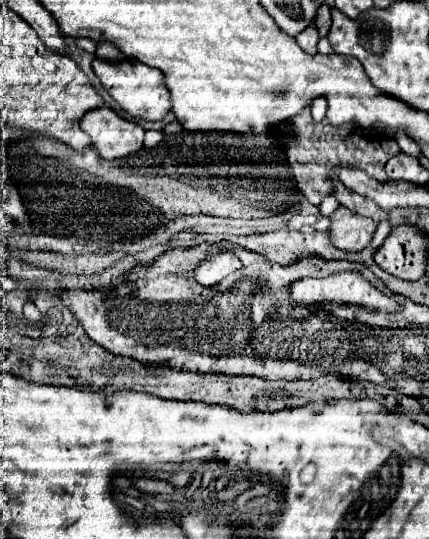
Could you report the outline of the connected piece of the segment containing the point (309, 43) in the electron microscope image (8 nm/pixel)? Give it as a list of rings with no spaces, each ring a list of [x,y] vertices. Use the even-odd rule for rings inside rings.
[[[316,27],[306,29],[302,35],[296,35],[296,41],[298,41],[300,45],[304,45],[304,49],[316,49],[318,39],[320,39],[320,35],[318,35],[318,29],[316,29]]]

